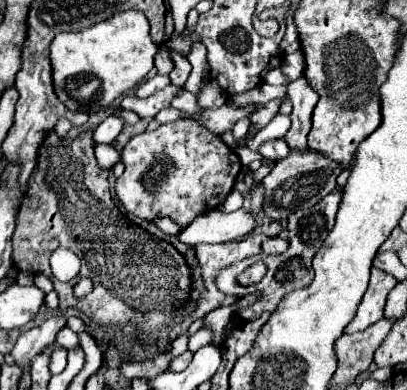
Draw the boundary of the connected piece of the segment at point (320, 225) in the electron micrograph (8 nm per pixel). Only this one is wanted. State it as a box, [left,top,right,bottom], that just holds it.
[233,191,341,323]

